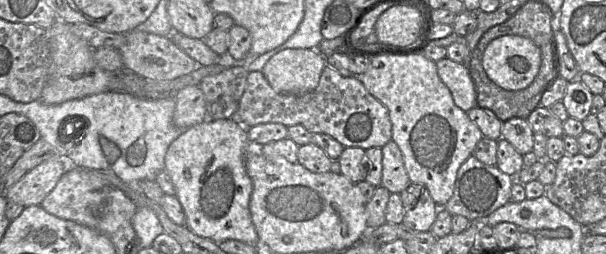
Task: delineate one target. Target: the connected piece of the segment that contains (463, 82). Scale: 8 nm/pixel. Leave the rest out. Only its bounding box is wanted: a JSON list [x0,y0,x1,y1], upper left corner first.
[436,57,477,112]

